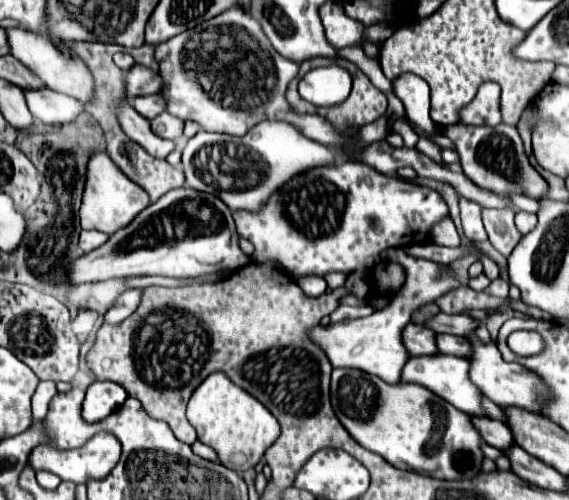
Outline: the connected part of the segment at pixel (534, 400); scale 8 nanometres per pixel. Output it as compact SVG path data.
M467 335L467 339L475 347L475 355L471 355L471 359L469 359L469 363L471 363L469 375L471 375L471 381L479 387L479 391L483 395L487 395L497 405L505 405L505 407L517 405L517 407L523 407L527 411L539 413L543 401L547 401L547 397L549 397L547 387L541 383L541 379L517 363L503 361L503 357L493 341L483 343L475 335Z

